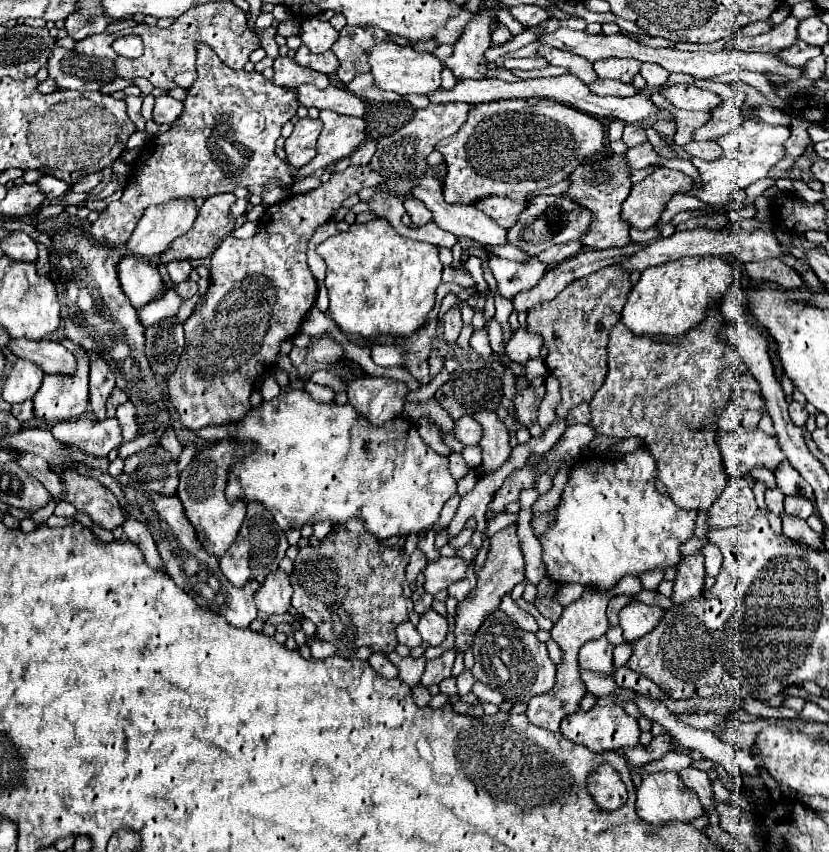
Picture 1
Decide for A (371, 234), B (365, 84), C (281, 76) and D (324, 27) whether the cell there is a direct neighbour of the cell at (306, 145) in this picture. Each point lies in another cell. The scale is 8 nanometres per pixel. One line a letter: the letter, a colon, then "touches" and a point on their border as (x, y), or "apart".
A: apart
B: apart
C: apart
D: apart

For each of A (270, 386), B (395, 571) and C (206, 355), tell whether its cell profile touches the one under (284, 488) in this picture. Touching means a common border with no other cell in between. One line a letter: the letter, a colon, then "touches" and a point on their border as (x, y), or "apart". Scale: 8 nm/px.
A: touches (272, 398)
B: touches (362, 527)
C: touches (245, 414)

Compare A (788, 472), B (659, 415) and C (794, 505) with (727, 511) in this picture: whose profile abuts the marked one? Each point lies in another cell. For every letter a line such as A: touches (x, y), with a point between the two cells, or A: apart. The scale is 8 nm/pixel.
A: apart
B: touches (713, 502)
C: apart

